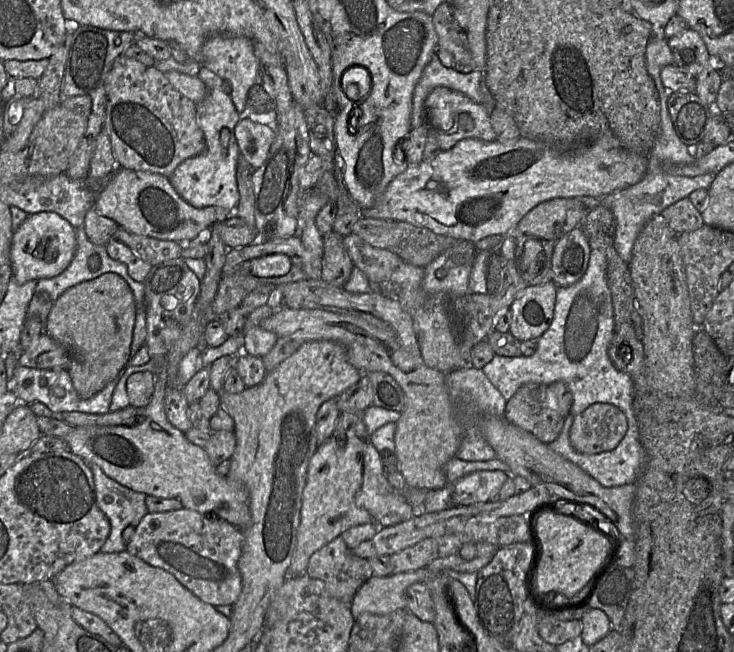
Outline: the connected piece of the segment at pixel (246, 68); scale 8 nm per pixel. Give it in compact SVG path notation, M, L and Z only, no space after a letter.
M212 35L201 48L200 63L229 83L232 103L237 111L242 113L242 117L247 117L245 113L247 94L260 77L260 62L255 54L254 42L243 36Z

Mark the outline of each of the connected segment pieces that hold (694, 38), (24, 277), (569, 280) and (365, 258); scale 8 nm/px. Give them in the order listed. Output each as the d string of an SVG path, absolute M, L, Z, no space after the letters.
M688 28L667 39L667 44L673 56L673 65L692 78L696 78L712 59L701 36L693 29Z
M54 212L30 214L12 235L12 276L20 285L31 280L57 276L69 266L75 251L76 229L67 220Z
M580 226L564 235L554 246L551 257L552 281L557 287L569 287L585 274L591 248Z
M353 233L345 236L343 242L354 267L371 283L387 283L392 272L403 262L397 254L375 248Z

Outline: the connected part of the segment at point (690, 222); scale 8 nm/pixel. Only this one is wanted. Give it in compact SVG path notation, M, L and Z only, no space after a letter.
M688 198L673 203L661 215L670 229L677 235L697 230L704 225L701 213Z

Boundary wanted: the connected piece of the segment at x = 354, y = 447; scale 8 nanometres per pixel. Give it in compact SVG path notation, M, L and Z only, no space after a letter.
M331 436L317 446L308 465L296 545L288 568L288 577L305 573L311 555L348 528L375 523L369 512L359 507L355 501L363 482L364 450L368 439L351 437L341 441Z

